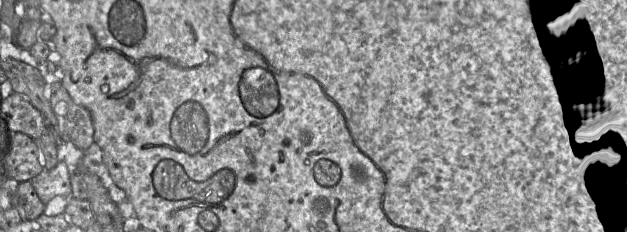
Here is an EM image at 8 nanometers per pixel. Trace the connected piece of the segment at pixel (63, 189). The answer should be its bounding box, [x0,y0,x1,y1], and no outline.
[30,162,72,204]

